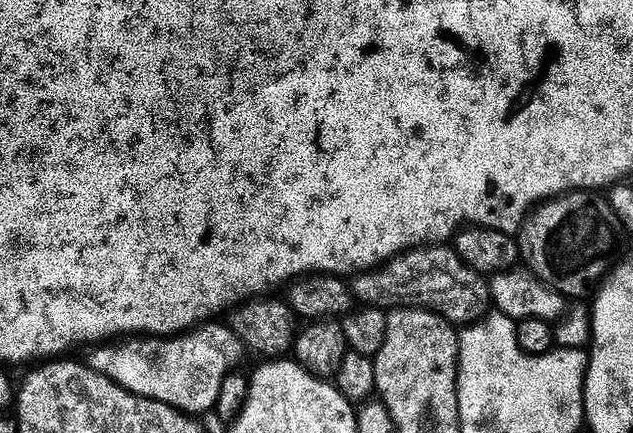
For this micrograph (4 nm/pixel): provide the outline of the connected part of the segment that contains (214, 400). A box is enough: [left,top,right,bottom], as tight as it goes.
[86,321,242,417]

